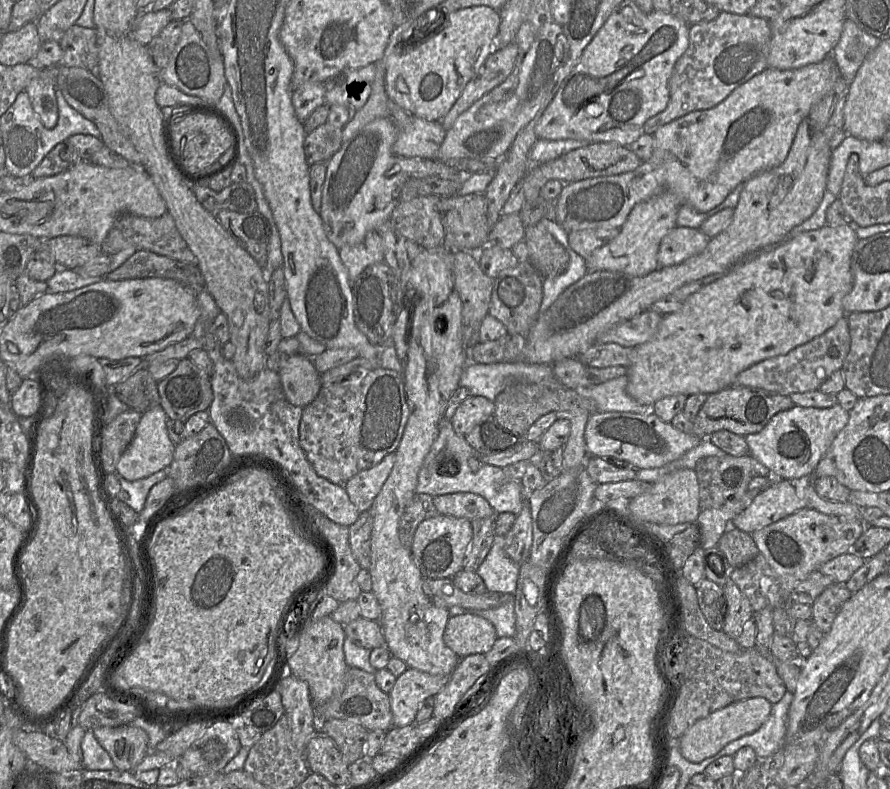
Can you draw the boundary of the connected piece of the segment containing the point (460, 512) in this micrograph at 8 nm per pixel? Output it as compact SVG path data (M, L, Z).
M470 492L433 496L433 503L439 514L466 518L470 521L498 514L485 498Z

